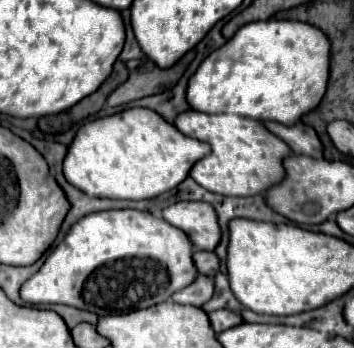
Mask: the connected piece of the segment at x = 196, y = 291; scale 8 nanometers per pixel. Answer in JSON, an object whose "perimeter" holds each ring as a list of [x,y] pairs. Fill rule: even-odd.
{"perimeter":[[[199,274],[195,278],[193,284],[189,284],[187,288],[179,290],[173,294],[173,300],[179,304],[191,304],[191,306],[203,306],[215,292],[215,282],[209,276]]]}

